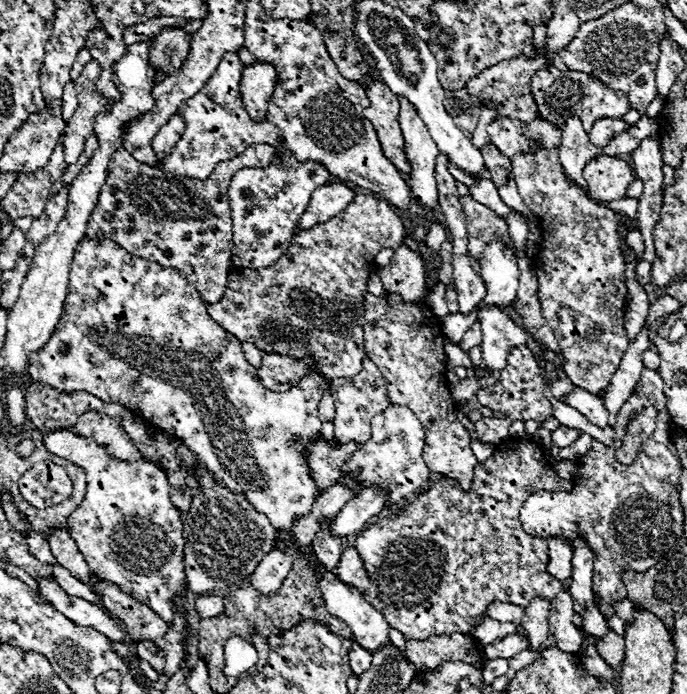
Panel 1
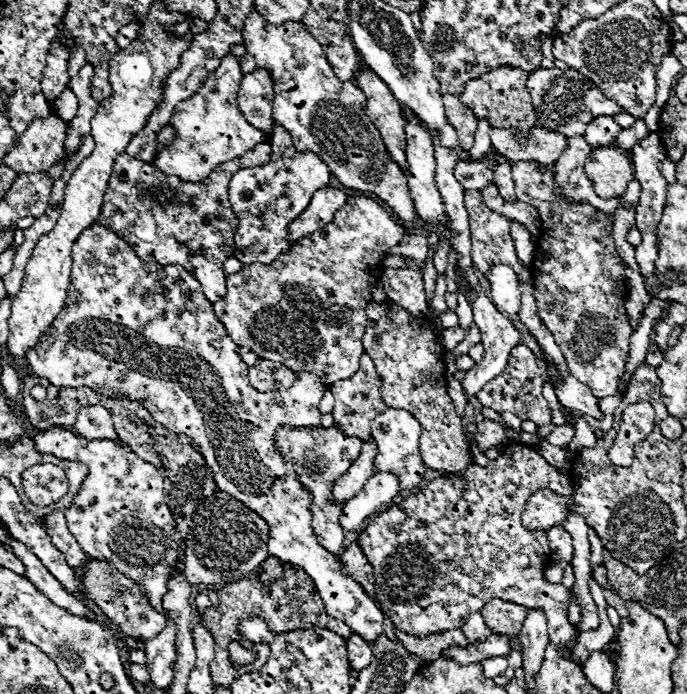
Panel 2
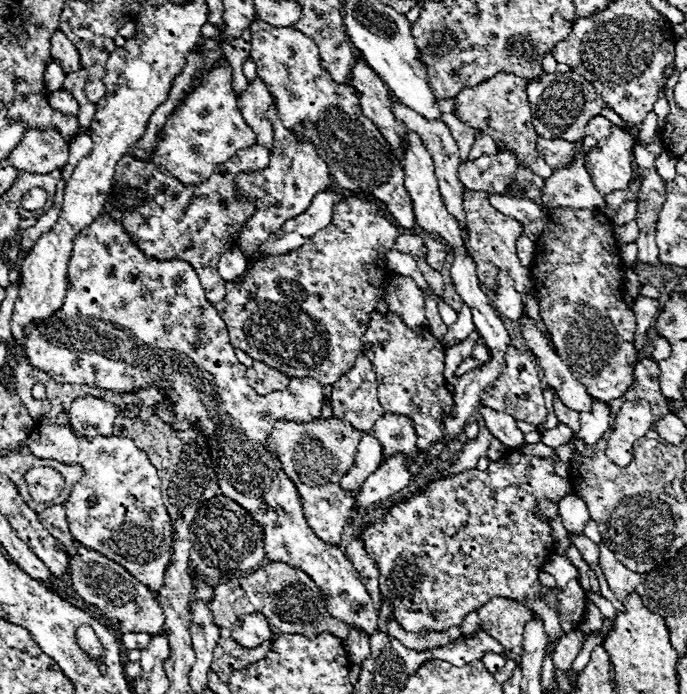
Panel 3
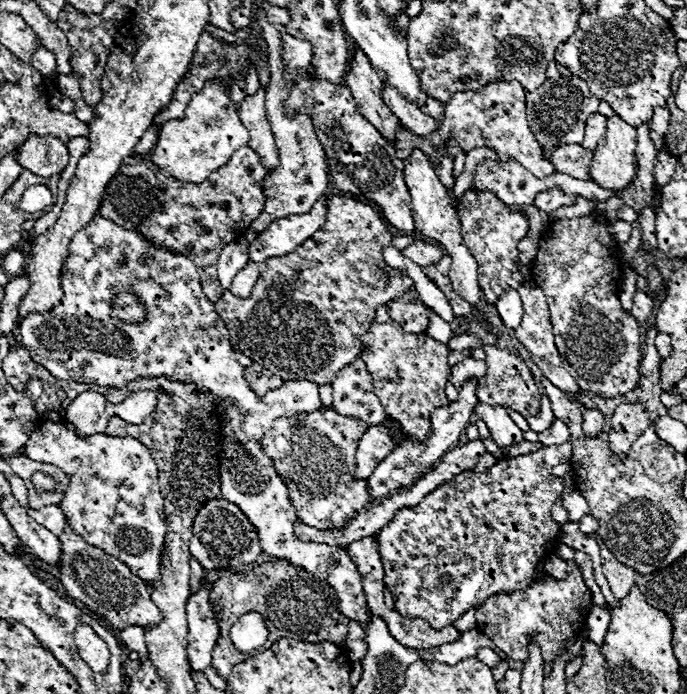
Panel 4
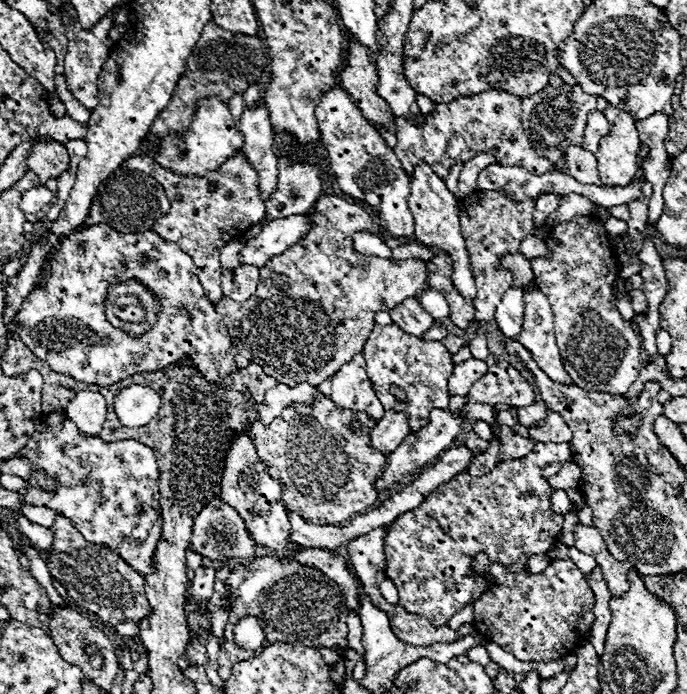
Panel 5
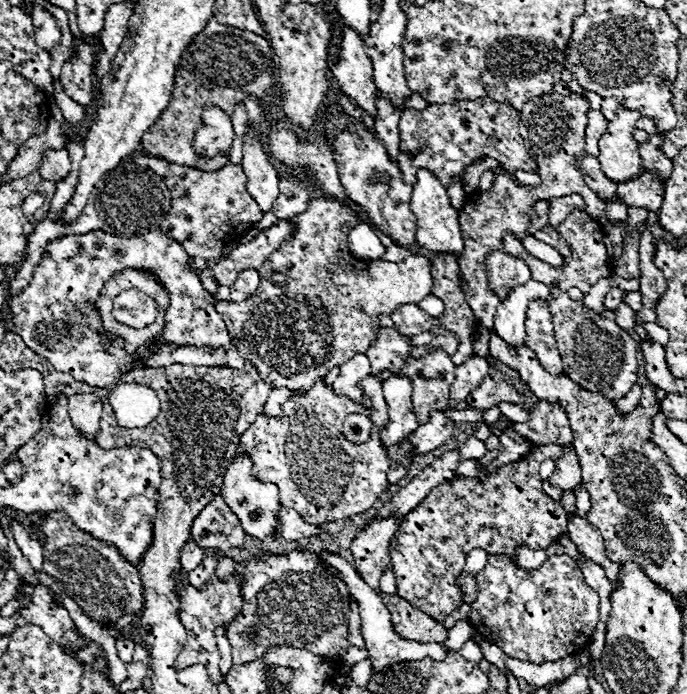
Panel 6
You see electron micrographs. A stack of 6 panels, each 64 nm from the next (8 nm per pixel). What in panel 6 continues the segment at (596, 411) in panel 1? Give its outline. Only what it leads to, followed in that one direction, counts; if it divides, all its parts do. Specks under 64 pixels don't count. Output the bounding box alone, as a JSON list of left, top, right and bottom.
[526,300,562,376]

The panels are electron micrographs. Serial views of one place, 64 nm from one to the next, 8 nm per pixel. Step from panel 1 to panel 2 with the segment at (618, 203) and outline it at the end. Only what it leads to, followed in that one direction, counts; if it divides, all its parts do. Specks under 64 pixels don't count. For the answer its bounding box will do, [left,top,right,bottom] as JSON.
[556,136,618,214]

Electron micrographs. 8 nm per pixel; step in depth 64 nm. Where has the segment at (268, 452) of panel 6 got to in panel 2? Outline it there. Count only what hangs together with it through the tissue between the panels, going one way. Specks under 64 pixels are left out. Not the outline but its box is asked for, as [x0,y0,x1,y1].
[276,424,362,556]

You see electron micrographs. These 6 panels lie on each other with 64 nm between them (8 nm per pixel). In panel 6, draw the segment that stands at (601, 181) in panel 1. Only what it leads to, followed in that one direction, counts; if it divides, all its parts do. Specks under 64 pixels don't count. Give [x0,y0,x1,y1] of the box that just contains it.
[598,98,642,182]

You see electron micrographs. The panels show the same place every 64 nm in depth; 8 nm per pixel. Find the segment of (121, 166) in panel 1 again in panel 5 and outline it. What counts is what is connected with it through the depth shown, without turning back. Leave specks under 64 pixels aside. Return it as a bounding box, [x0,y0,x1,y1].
[124,156,266,302]

